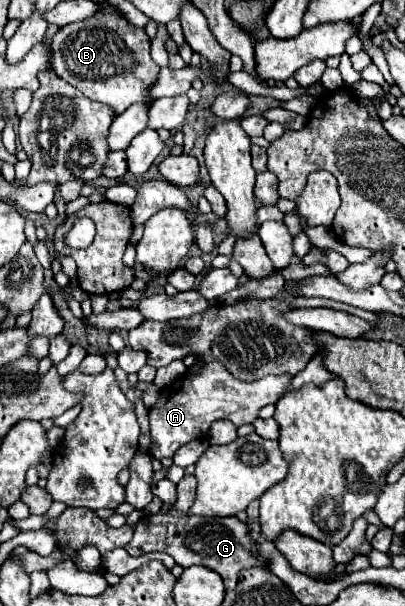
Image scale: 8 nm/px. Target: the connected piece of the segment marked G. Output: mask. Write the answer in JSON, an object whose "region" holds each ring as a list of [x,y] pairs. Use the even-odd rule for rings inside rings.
{"region":[[[170,508],[168,512],[144,514],[140,522],[134,526],[134,538],[128,542],[126,552],[132,556],[142,556],[148,552],[166,552],[170,554],[178,566],[188,568],[194,564],[206,566],[218,572],[224,580],[226,590],[232,590],[238,582],[242,568],[266,566],[266,562],[254,550],[254,542],[248,538],[248,526],[238,518],[202,518],[192,516],[188,512],[180,514],[180,508]]]}

